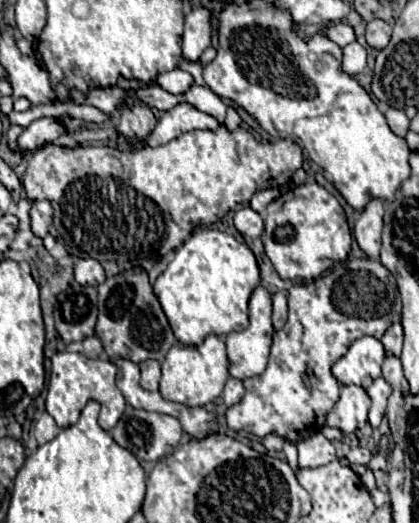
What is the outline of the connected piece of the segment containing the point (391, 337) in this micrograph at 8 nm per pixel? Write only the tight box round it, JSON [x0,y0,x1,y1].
[381,323,403,357]

